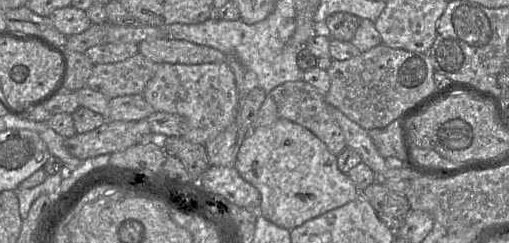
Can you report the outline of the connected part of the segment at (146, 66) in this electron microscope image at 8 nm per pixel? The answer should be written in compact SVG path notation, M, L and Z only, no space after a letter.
M139 52L120 62L96 64L87 80L86 86L104 94L109 99L127 95L142 95L147 83L158 70L159 64L152 62Z

